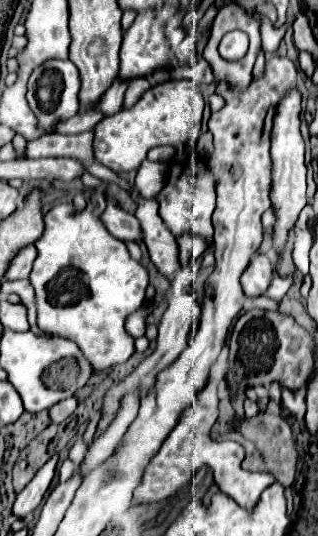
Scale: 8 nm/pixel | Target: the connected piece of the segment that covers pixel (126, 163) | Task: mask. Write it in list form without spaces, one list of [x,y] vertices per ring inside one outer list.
[[[167,80],[161,82],[157,86],[151,86],[137,104],[133,104],[133,108],[123,108],[121,112],[103,118],[94,128],[93,156],[99,164],[107,166],[109,170],[121,174],[121,172],[131,172],[137,170],[141,166],[141,162],[147,158],[147,152],[155,146],[185,146],[187,150],[194,150],[197,139],[201,132],[201,120],[203,118],[203,108],[205,108],[205,100],[199,92],[199,88],[195,86],[193,80]]]

